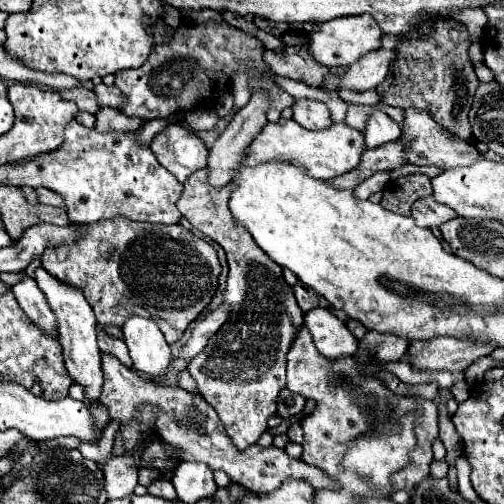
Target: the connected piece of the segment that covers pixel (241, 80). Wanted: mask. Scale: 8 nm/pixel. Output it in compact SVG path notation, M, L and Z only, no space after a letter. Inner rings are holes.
M235 74L233 82L231 82L231 90L233 90L233 98L235 98L235 106L233 106L233 112L241 110L249 98L251 98L251 92L247 88L247 74Z

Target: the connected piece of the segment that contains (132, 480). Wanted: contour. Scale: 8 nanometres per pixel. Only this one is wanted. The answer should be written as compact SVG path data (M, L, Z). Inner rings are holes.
M133 456L109 458L103 466L109 498L121 498L133 494L137 486L137 464Z

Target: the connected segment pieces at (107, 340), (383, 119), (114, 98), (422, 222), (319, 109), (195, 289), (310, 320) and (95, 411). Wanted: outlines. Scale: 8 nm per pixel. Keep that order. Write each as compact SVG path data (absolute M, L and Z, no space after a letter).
M97 324L97 344L99 344L101 352L109 352L109 354L117 356L127 368L131 368L131 358L129 358L129 350L127 350L125 342L119 340L119 338L109 336L99 324Z
M373 112L367 128L365 128L365 144L367 148L377 148L387 142L393 142L401 136L401 128L385 114L385 112Z
M97 84L95 86L95 94L99 98L101 106L109 106L115 110L121 110L121 106L127 102L123 92L117 86L105 86L105 84Z
M429 196L429 198L421 198L413 204L411 216L417 222L417 226L421 226L421 228L439 228L441 224L453 220L457 216L457 212L451 210L449 206L435 202L435 198Z
M305 98L295 100L293 120L307 130L325 130L331 126L331 116L327 106L317 100L305 100Z
M113 218L91 224L89 230L71 246L47 250L41 256L41 266L59 282L79 288L85 300L91 304L101 326L123 328L125 320L137 314L151 318L163 332L167 344L175 344L183 336L187 326L207 308L217 290L217 278L221 274L221 264L217 260L215 248L203 238L195 236L191 230L185 230L181 224L143 224L129 218Z
M315 308L307 312L305 326L313 336L317 350L327 358L353 356L357 352L357 338L331 310Z
M97 402L93 403L89 410L93 416L97 432L101 432L110 421L107 409L101 403Z

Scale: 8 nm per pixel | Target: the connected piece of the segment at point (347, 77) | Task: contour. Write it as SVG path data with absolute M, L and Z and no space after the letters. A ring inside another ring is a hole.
M379 48L377 52L359 58L359 62L349 66L343 76L327 78L327 90L371 90L385 80L393 60L397 60L395 50Z

